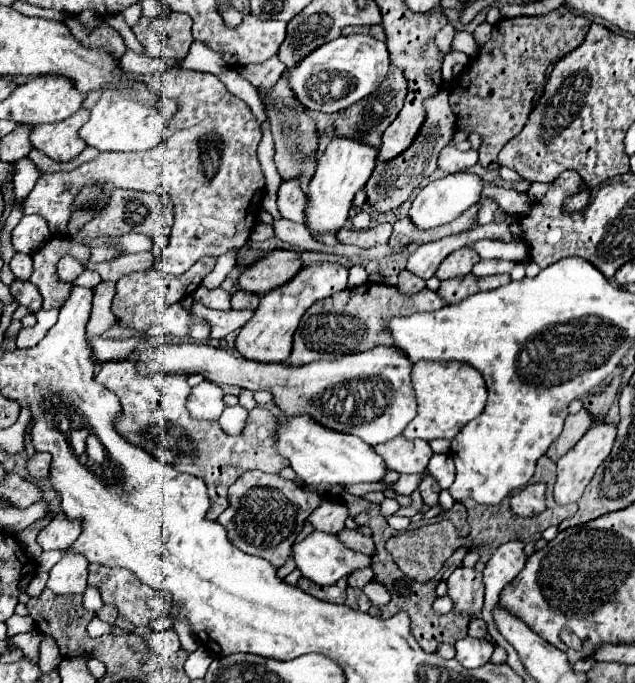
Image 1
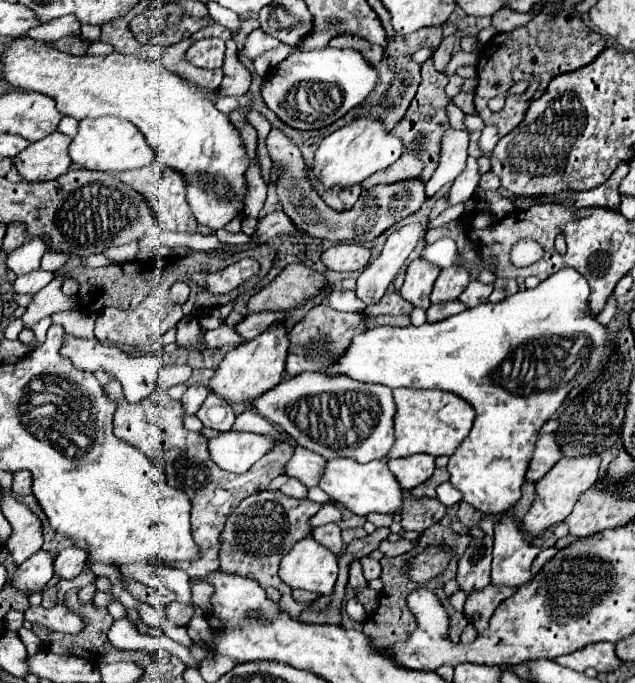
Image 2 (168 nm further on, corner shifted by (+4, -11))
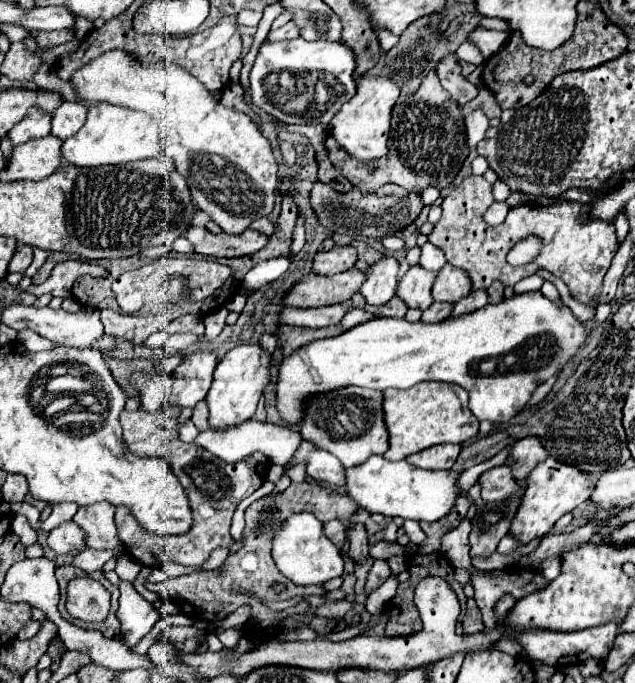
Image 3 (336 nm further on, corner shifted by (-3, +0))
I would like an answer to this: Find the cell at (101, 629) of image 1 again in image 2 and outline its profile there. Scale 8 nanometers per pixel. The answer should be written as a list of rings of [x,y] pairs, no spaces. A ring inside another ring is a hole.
[[[127,617],[113,623],[113,627],[109,629],[109,641],[117,649],[145,649],[145,651],[167,649],[187,667],[199,667],[200,664],[199,661],[190,655],[187,648],[176,643],[173,639],[165,637],[165,635],[161,635],[161,637],[141,635]]]

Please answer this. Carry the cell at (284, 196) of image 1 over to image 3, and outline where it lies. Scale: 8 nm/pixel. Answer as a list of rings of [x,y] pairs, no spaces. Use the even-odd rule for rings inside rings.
[[[192,226],[184,234],[196,248],[198,254],[212,256],[212,258],[238,258],[238,256],[248,256],[264,248],[268,238],[260,232],[246,230],[242,236],[232,236],[232,234],[212,234],[206,228],[196,228]]]

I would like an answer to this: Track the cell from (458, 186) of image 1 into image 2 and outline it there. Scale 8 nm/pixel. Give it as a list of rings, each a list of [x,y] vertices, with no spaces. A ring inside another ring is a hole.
[[[417,221],[389,235],[381,255],[369,267],[365,267],[363,273],[357,277],[357,291],[355,291],[357,297],[367,305],[379,303],[389,283],[395,279],[395,275],[407,261],[409,253],[425,237],[427,231],[429,231],[429,221],[425,223]]]

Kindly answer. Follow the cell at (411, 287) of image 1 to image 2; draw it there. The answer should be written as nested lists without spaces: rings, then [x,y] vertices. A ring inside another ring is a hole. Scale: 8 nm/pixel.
[[[387,293],[377,305],[371,305],[365,309],[367,315],[409,315],[413,311],[413,305],[403,299],[399,293]]]

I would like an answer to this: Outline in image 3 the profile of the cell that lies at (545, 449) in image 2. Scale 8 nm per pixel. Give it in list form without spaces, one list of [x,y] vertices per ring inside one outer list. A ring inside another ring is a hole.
[[[528,436],[528,438],[518,440],[510,448],[506,464],[512,464],[512,476],[516,476],[516,480],[524,482],[524,478],[532,472],[532,468],[546,458],[548,458],[548,452],[542,448],[540,440],[534,436]]]

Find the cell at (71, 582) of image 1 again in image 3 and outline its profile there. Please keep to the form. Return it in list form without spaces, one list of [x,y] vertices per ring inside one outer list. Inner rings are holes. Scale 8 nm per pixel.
[[[62,522],[48,534],[48,546],[58,554],[68,554],[74,548],[86,548],[84,532],[74,522]]]

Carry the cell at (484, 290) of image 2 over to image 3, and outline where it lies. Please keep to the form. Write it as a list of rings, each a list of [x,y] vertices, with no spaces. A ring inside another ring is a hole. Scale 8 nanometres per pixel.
[[[476,290],[476,292],[470,292],[464,300],[456,302],[450,316],[456,318],[456,316],[468,314],[468,312],[476,312],[478,308],[484,308],[486,304],[488,304],[488,294],[486,294],[486,290]]]

